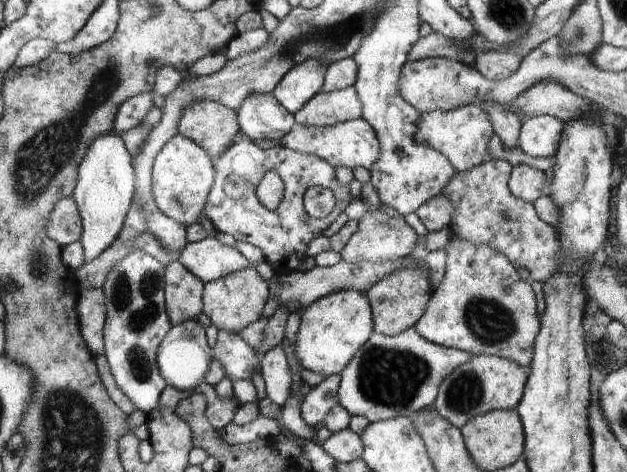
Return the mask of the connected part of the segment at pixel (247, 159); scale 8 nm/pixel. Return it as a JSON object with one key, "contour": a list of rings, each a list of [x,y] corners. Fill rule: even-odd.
{"contour":[[[249,138],[234,143],[216,160],[216,183],[205,206],[205,218],[217,232],[231,235],[237,242],[250,243],[263,250],[266,261],[276,274],[296,271],[295,266],[307,256],[309,244],[331,226],[353,200],[351,188],[337,180],[336,168],[327,160],[314,154],[305,154],[283,145],[269,149],[257,147]],[[267,172],[277,172],[285,184],[285,196],[277,210],[269,210],[257,196],[257,188]],[[313,186],[321,186],[333,192],[336,203],[324,219],[311,218],[305,212],[303,198]]]}

